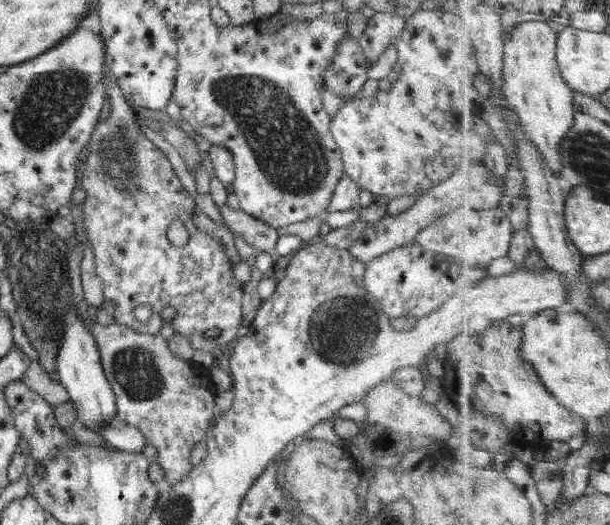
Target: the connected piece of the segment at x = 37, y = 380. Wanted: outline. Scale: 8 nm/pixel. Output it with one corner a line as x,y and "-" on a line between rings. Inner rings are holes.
36,361
30,364
30,368
20,378
30,390
34,390
48,405
55,407
58,404
69,402
67,390
58,380
54,380
40,367

